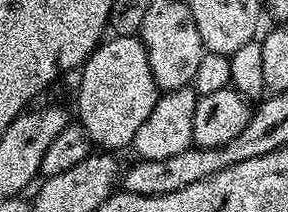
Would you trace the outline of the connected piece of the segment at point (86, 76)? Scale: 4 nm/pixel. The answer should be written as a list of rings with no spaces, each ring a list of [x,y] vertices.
[[[112,35],[104,39],[85,61],[78,76],[79,97],[75,100],[79,107],[77,123],[85,126],[85,134],[89,134],[96,149],[126,149],[133,142],[133,134],[137,134],[141,122],[153,114],[153,106],[161,95],[153,70],[149,70],[143,41],[138,36]]]

